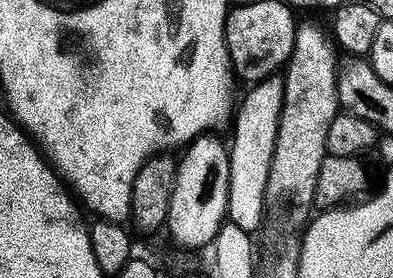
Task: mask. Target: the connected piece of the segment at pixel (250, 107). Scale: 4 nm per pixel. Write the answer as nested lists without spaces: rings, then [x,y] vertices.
[[[280,76],[264,78],[249,90],[252,91],[241,102],[239,99],[234,110],[236,128],[232,132],[232,142],[230,141],[228,152],[230,196],[226,217],[231,225],[244,228],[249,232],[256,232],[260,226],[260,217],[264,214],[264,206],[266,207],[270,164],[276,147],[278,124],[284,99],[284,80]]]

